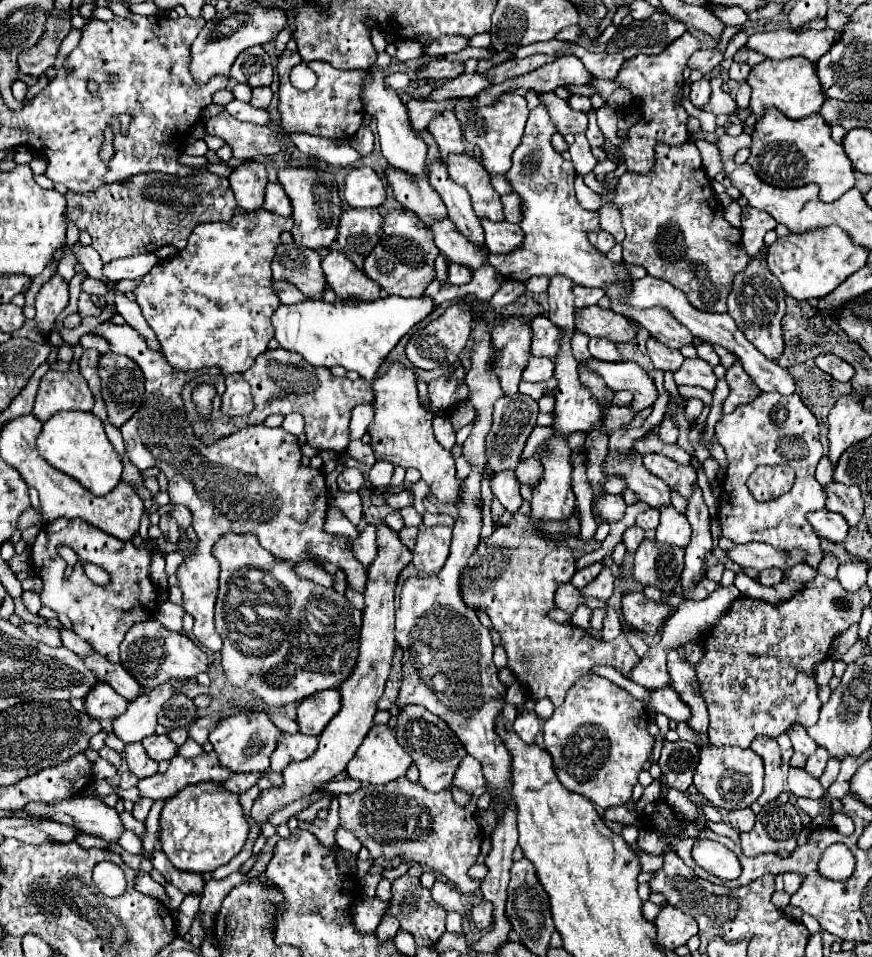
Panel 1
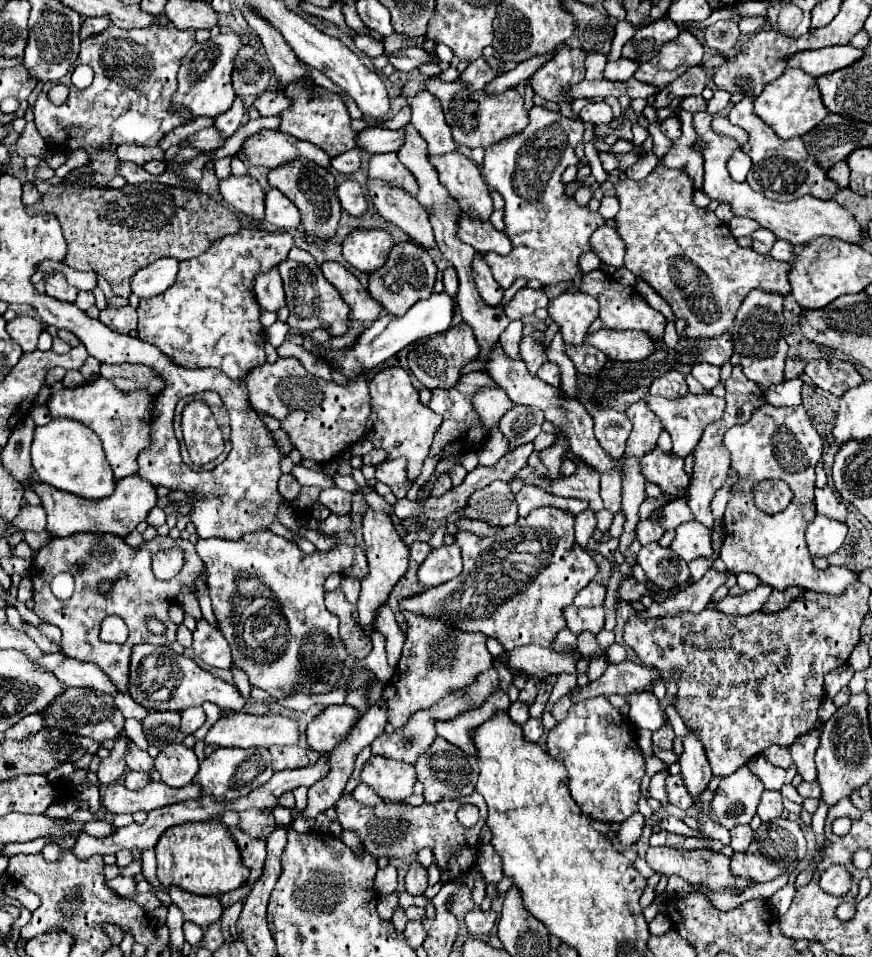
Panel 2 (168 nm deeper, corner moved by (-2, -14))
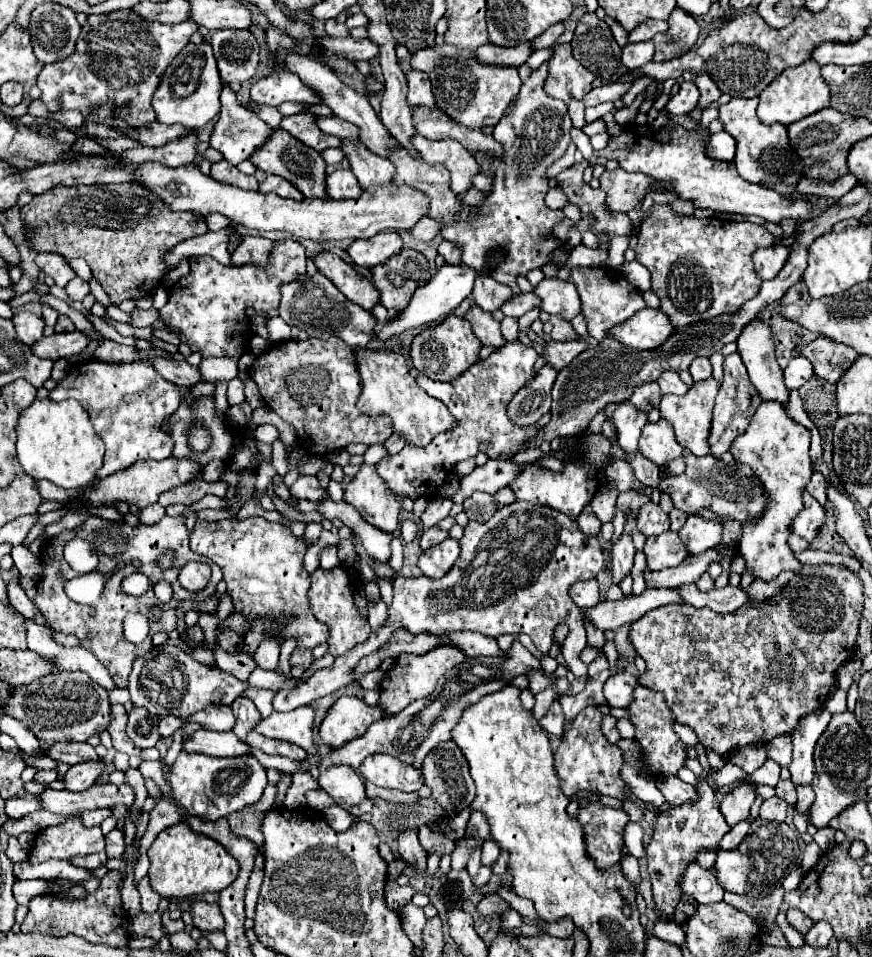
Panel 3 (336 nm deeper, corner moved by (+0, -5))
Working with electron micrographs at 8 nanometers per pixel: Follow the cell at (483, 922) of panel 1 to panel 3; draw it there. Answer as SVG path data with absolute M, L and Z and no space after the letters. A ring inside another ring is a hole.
M488 894L480 900L480 904L476 906L476 912L480 916L494 916L494 914L502 914L508 908L510 908L510 904L506 904L498 894Z

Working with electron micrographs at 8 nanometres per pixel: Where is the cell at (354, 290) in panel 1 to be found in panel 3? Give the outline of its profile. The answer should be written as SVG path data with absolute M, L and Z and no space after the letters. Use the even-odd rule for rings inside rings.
M320 252L314 258L318 270L336 284L336 288L354 304L362 306L364 310L372 310L378 304L378 290L372 286L370 280L360 276L350 264L346 264L340 256L332 252Z

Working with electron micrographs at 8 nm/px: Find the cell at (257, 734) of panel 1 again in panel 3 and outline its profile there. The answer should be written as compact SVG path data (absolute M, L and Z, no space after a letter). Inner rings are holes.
M180 752L166 780L172 786L174 798L192 816L200 816L204 820L218 820L248 804L258 802L268 784L266 768L250 754L236 756L236 758L214 758L204 754Z

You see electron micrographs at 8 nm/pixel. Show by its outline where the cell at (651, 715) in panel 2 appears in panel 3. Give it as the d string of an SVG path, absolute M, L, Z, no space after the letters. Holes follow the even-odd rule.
M620 672L604 682L604 696L612 708L628 708L634 700L634 690L640 686L640 678L630 672Z

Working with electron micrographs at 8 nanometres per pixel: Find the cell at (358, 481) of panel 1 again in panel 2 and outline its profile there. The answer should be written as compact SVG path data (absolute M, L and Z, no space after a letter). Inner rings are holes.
M338 487L334 489L324 489L320 491L318 501L330 509L330 513L334 515L348 515L350 513L350 501L352 501L352 493L342 491Z

